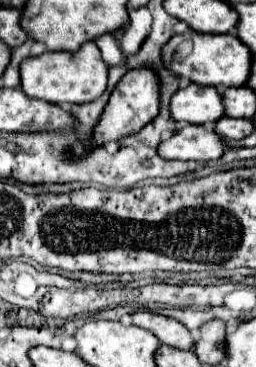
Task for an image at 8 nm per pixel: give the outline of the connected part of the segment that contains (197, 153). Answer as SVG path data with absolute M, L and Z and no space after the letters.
M187 124L157 148L163 160L217 160L223 154L223 140L207 126Z

